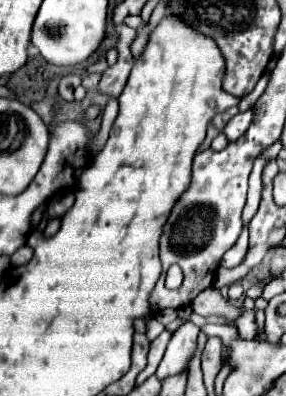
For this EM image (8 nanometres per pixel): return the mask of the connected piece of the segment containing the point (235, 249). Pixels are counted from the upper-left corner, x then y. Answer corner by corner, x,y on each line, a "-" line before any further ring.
243,227
243,233
241,233
239,241
223,255
221,265
223,267
235,267
235,265
239,265
243,261
245,253
247,253
247,227

